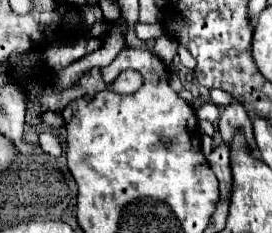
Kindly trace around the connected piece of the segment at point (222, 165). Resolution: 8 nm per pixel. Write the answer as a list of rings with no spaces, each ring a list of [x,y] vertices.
[[[225,144],[215,148],[209,156],[209,164],[221,182],[221,198],[219,200],[229,200],[231,198],[231,186],[233,186],[231,168],[229,168],[229,148]]]

